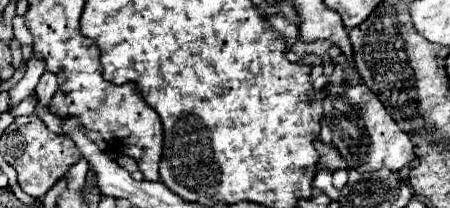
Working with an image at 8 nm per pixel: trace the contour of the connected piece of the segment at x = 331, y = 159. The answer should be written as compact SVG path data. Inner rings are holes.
M315 139L313 145L321 155L319 163L317 163L317 169L329 169L329 171L347 169L347 161L343 161L343 157L339 157L339 151L333 145L327 145L321 139Z

